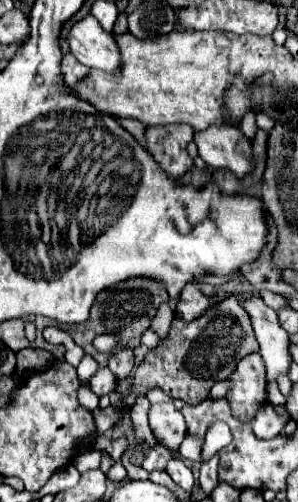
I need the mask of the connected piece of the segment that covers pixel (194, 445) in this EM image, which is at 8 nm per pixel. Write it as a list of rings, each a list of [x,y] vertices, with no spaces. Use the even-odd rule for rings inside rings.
[[[188,436],[180,446],[180,454],[192,462],[202,462],[202,448],[204,448],[204,438]]]

